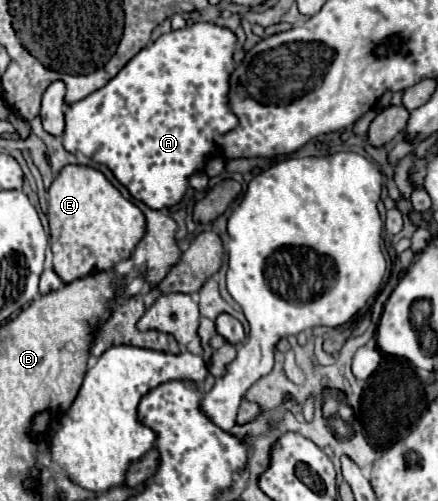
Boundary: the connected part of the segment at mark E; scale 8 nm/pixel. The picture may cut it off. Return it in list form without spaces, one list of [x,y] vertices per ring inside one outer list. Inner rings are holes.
[[[65,166],[47,194],[53,270],[65,284],[113,270],[117,262],[133,256],[133,248],[137,248],[137,240],[145,232],[145,216],[101,172],[89,166]]]

